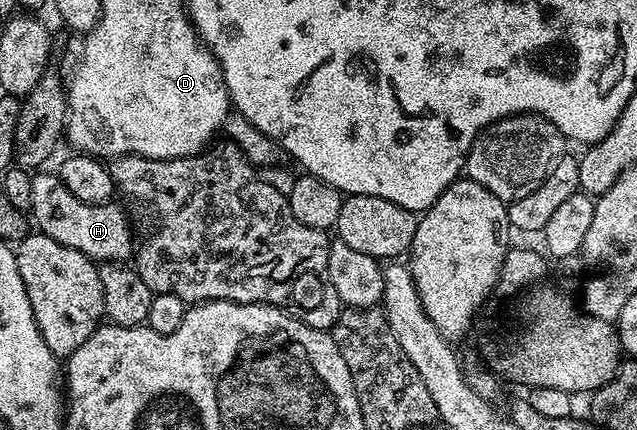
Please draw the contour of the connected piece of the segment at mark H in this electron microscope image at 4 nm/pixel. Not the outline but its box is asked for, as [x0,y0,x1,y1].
[29,172,133,264]

